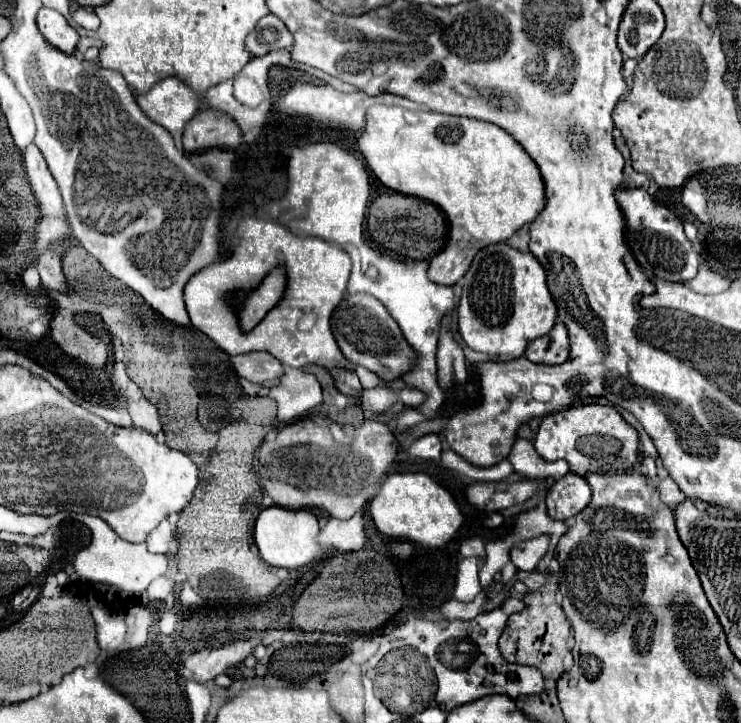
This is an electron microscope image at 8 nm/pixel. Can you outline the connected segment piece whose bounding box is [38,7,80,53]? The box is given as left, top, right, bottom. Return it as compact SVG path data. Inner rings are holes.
M46 7L40 9L40 13L38 13L38 27L40 27L42 35L48 39L48 43L56 45L58 49L62 49L66 53L72 53L76 49L76 43L80 39L78 33L54 9L46 9Z

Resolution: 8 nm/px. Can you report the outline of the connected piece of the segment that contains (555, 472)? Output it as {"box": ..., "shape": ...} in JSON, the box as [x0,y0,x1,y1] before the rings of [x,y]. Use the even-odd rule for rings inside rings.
{"box":[508,439,570,481],"shape":[[[516,439],[508,459],[514,465],[516,473],[531,479],[552,477],[557,481],[570,471],[568,461],[564,461],[564,459],[554,461],[554,463],[546,463],[544,459],[540,459],[540,455],[532,447],[532,443],[526,439]]]}

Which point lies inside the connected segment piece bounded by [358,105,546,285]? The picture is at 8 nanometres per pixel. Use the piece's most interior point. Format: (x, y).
(488, 186)

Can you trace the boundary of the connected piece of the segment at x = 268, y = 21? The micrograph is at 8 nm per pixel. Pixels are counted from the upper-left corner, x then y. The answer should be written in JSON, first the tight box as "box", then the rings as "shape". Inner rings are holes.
{"box":[246,15,292,57],"shape":[[[276,15],[262,17],[246,37],[246,49],[252,57],[290,47],[292,47],[292,35]]]}

